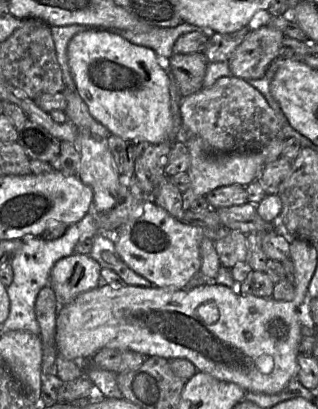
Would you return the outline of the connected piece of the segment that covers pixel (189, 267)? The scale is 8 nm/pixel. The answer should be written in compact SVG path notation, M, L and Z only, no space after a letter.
M146 198L143 204L135 209L133 216L118 229L115 246L119 256L129 268L149 280L156 287L183 289L190 279L200 272L200 245L203 239L209 238L217 241L230 231L224 226L219 230L209 230L186 224L173 218L167 211L156 205L152 199Z

